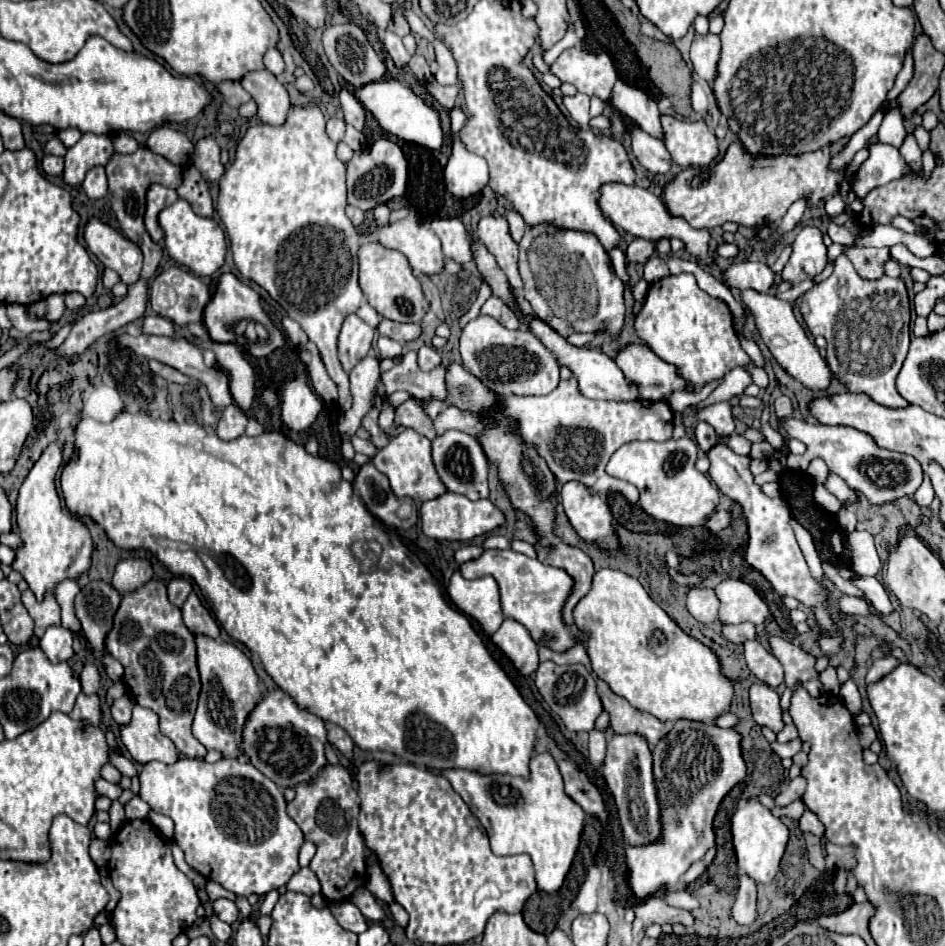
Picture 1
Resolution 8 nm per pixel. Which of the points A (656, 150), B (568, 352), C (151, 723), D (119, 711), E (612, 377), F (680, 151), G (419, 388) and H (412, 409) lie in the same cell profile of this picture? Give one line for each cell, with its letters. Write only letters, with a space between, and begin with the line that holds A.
A
B E
C
D
F
G
H

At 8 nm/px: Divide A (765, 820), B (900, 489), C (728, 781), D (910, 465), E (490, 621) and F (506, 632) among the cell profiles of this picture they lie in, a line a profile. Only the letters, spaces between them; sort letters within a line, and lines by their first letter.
A
B D
C
E
F

